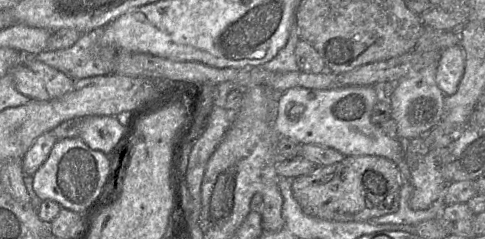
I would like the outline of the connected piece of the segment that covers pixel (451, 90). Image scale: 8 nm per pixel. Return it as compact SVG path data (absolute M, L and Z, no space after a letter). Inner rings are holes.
M461 45L446 49L439 60L436 83L445 96L451 96L458 90L465 72L465 55Z

